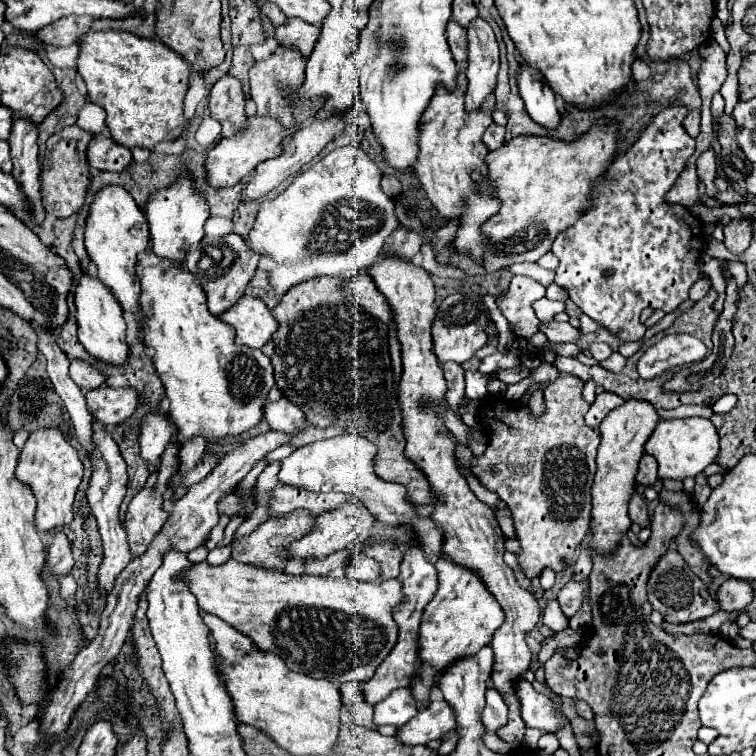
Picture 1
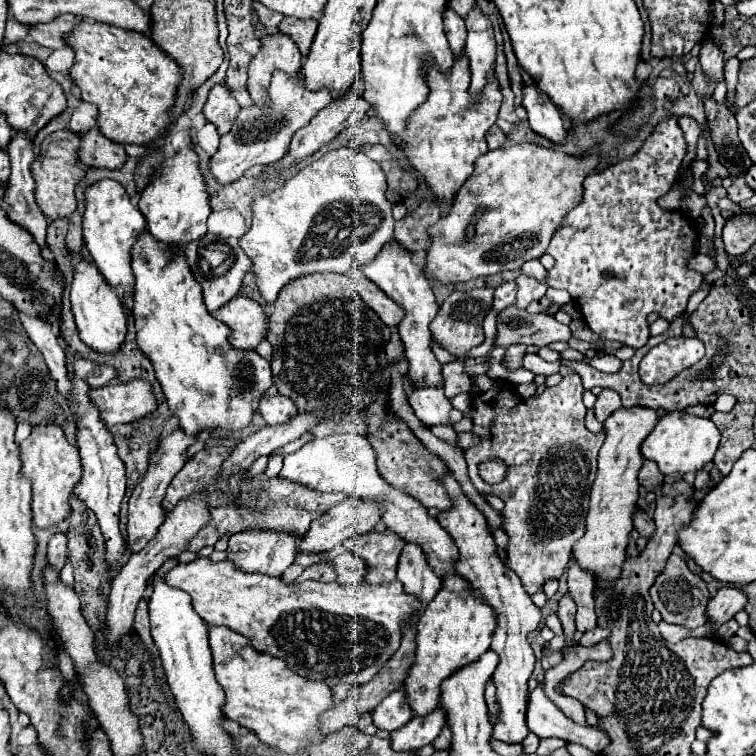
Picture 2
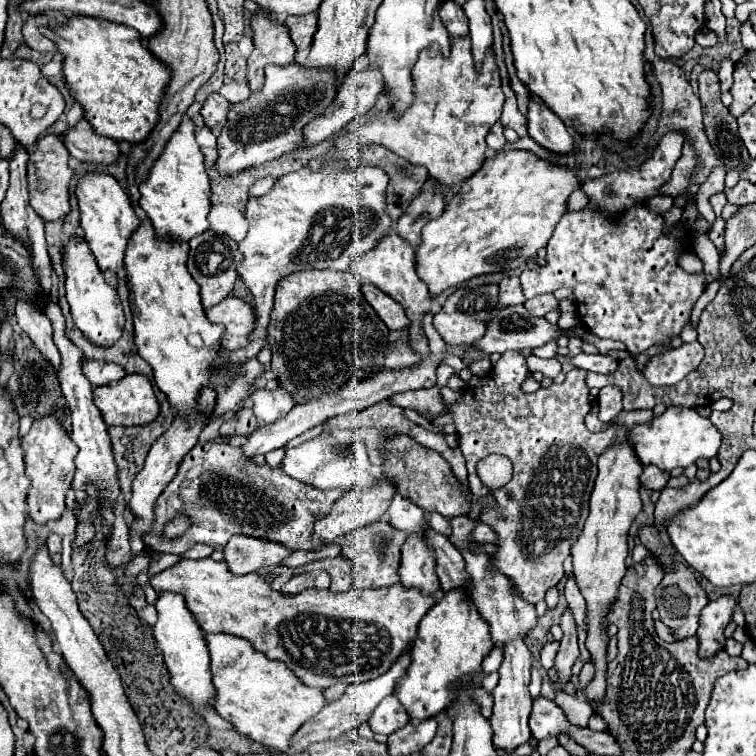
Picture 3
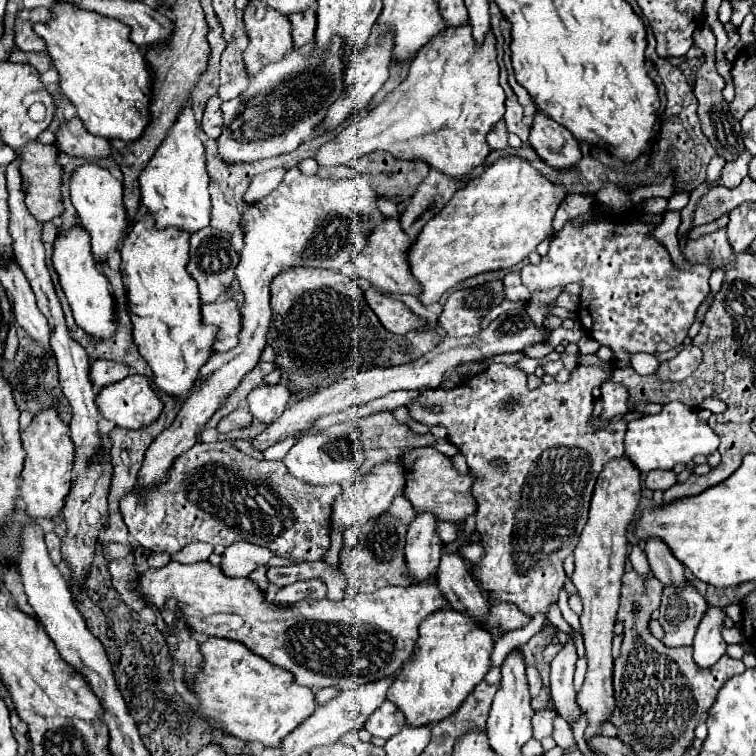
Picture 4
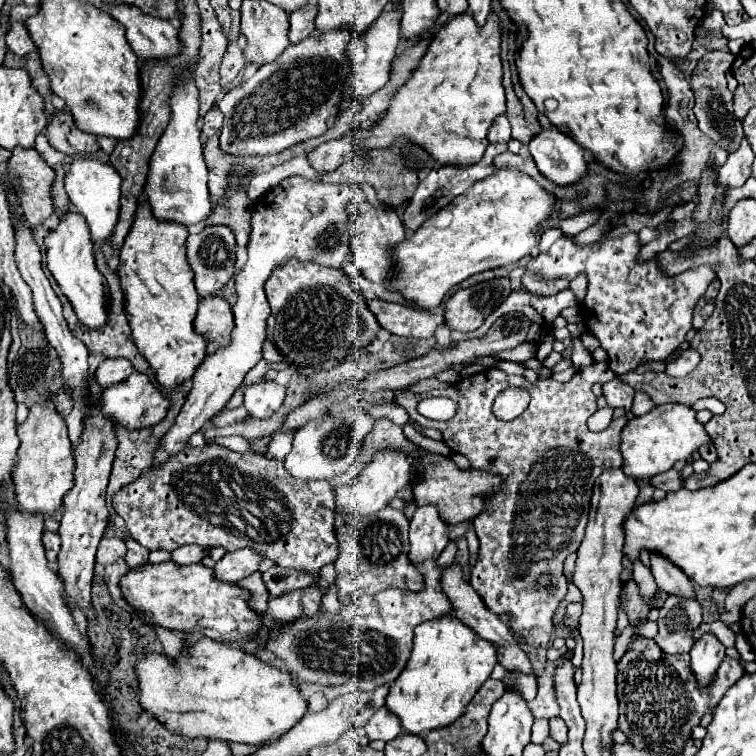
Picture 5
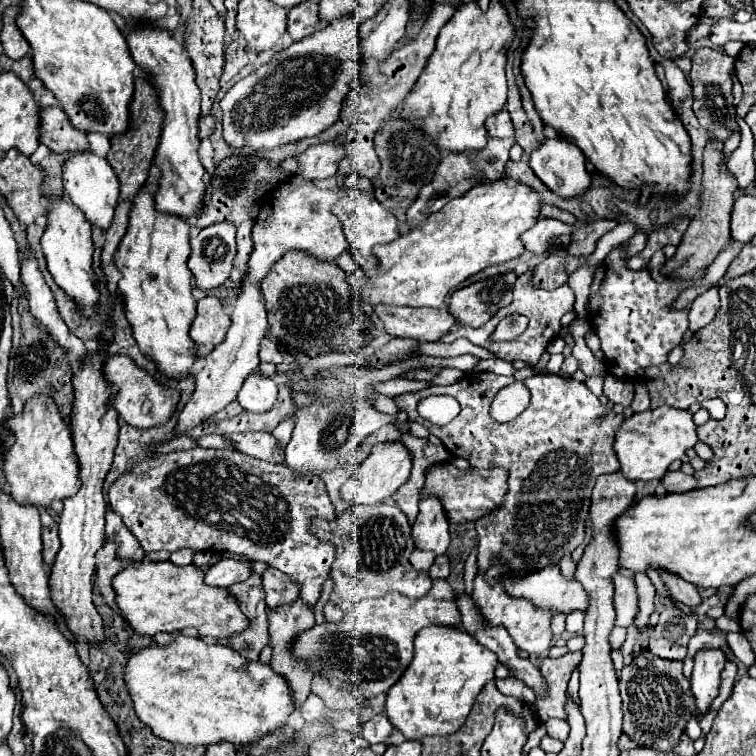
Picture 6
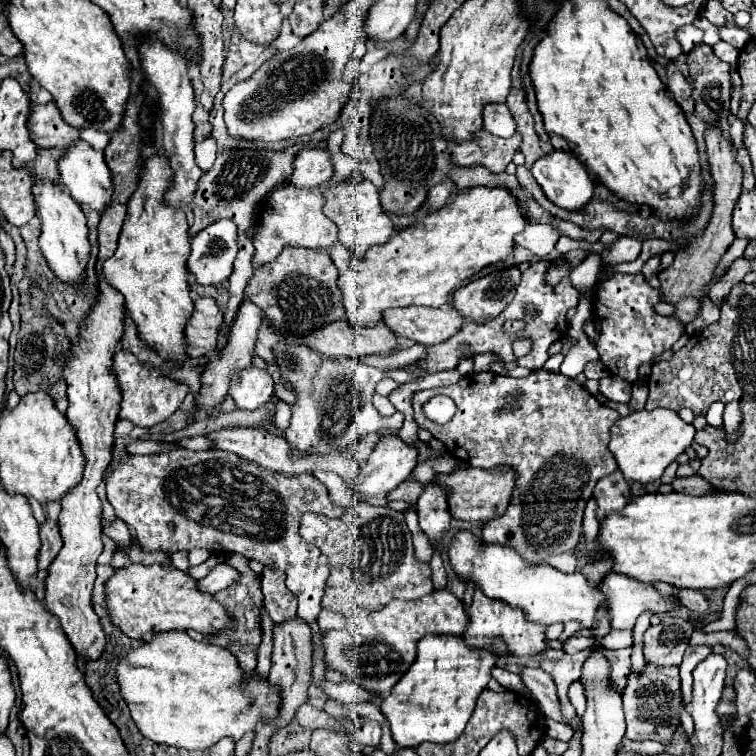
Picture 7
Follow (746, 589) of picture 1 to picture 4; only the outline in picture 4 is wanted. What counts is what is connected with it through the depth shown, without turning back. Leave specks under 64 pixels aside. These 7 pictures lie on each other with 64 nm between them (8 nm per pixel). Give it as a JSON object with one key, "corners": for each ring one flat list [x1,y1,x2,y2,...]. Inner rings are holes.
{"corners":[[710,606,698,624,694,638,694,662,700,668,712,666,724,652,726,642,722,638,726,612,720,606]]}

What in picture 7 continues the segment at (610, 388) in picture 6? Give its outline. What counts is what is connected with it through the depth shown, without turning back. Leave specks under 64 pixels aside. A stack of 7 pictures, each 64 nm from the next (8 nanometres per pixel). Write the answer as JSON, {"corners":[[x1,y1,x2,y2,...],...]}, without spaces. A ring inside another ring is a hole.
{"corners":[[604,376,600,380,600,392,612,402,628,404,632,394,632,384,628,384,626,380,620,380,618,376]]}

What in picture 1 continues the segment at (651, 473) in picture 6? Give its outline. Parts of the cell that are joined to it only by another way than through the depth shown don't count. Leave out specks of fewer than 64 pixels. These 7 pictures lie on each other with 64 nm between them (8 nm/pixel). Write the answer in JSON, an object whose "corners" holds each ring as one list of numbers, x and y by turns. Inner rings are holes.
{"corners":[[684,418,684,420,662,420,656,430,652,432,650,440,644,448,648,454,652,454,658,460,658,476,662,480,686,480,694,478,708,464,712,464,720,452,720,436,714,428,714,424,706,418]]}

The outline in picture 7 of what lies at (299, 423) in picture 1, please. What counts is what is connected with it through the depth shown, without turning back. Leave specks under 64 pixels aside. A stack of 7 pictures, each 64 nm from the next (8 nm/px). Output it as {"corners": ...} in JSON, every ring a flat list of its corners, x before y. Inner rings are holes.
{"corners":[[258,368,242,370,240,382,230,390,238,408,258,410,266,406,274,396,274,380,268,372]]}

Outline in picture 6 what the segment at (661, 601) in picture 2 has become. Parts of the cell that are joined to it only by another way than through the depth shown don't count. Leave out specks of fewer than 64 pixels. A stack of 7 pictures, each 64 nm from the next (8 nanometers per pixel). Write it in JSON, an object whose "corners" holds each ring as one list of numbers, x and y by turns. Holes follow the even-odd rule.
{"corners":[[670,604,660,614,660,622,650,636,648,648,660,658,684,658,688,652,688,642,698,628,698,616,694,612,686,614,678,604]]}

